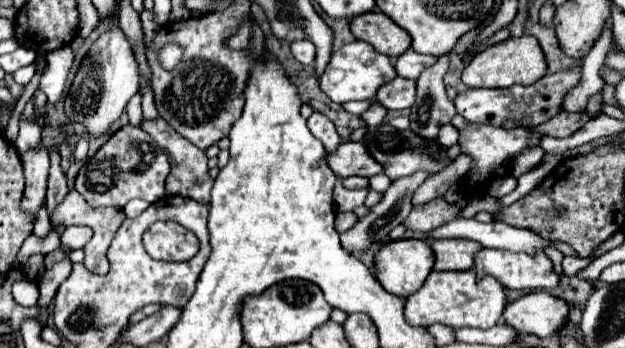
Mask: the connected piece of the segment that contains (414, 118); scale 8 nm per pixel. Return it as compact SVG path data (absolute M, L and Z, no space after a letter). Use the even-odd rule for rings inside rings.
M448 55L440 57L436 67L430 67L420 75L416 103L410 109L410 129L422 139L434 141L438 129L448 125L456 115L454 103L448 99L442 77L448 69Z

